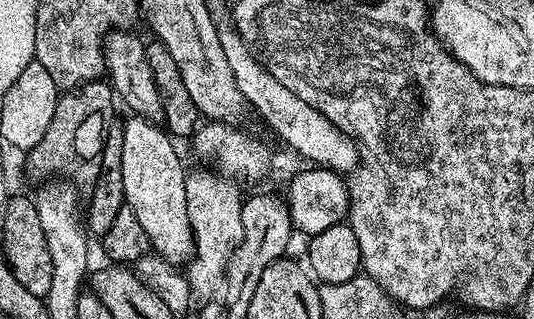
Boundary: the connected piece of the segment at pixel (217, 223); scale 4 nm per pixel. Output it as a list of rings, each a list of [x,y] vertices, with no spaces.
[[[212,172],[216,174],[192,174],[189,173],[186,177],[186,212],[190,216],[190,228],[192,229],[192,235],[194,236],[194,252],[192,253],[192,261],[187,263],[186,266],[186,277],[188,279],[189,284],[192,286],[193,295],[197,299],[204,298],[203,300],[208,300],[213,297],[223,287],[224,285],[224,274],[228,270],[228,261],[232,258],[232,253],[236,251],[238,248],[238,244],[242,240],[242,232],[244,229],[242,228],[242,208],[244,207],[242,201],[242,193],[240,194],[240,190],[235,181],[233,179],[225,176],[220,172]]]

